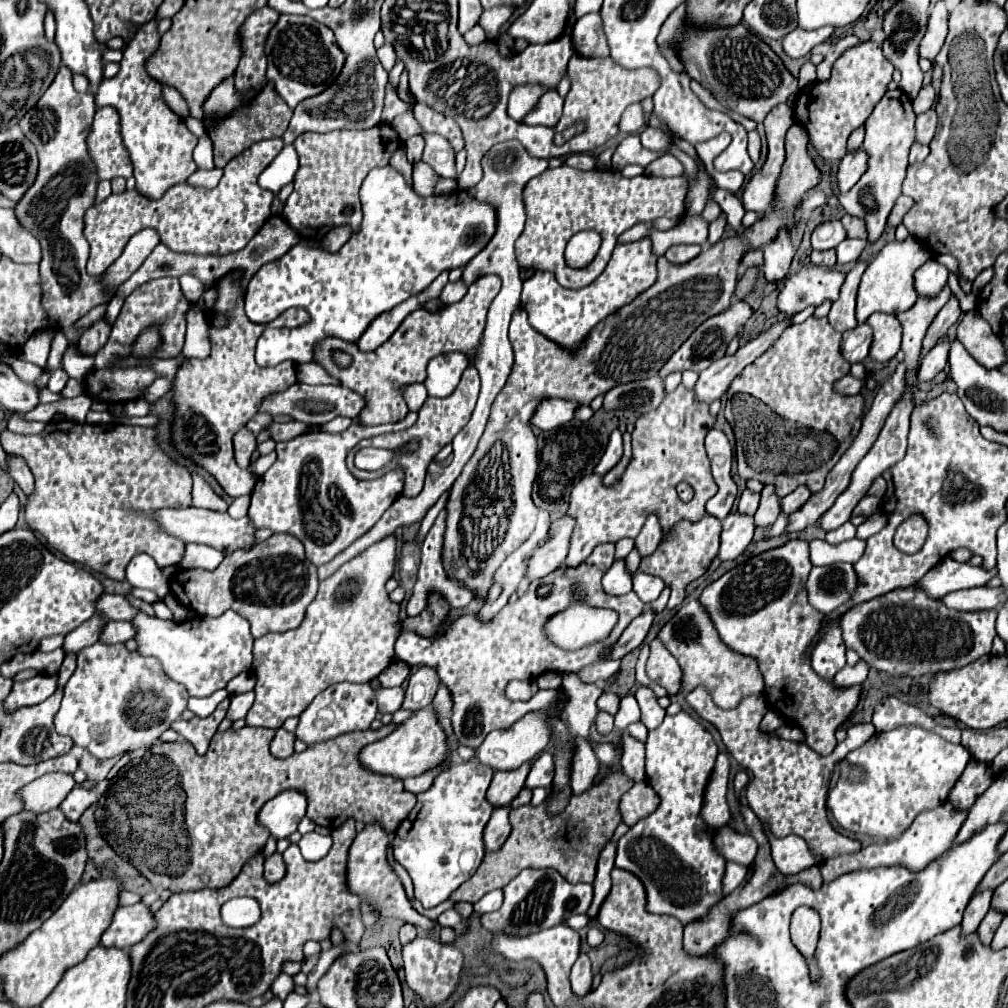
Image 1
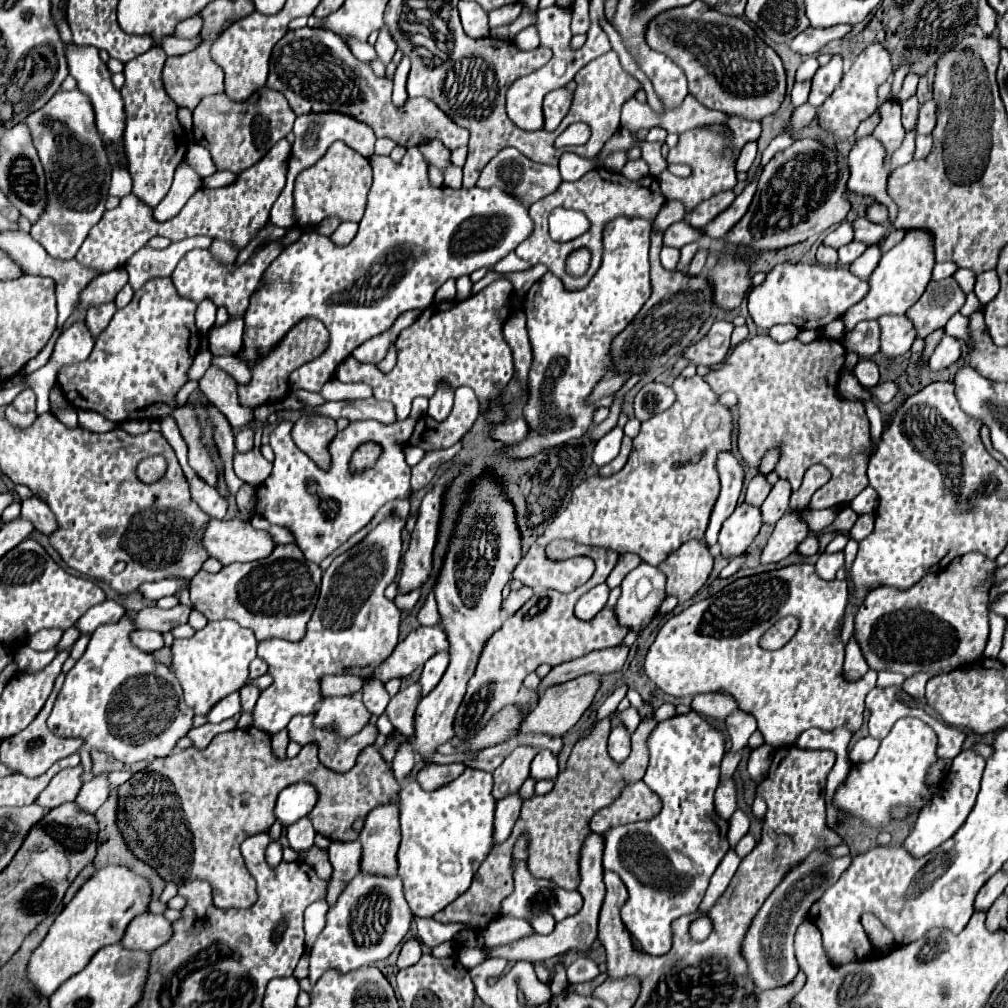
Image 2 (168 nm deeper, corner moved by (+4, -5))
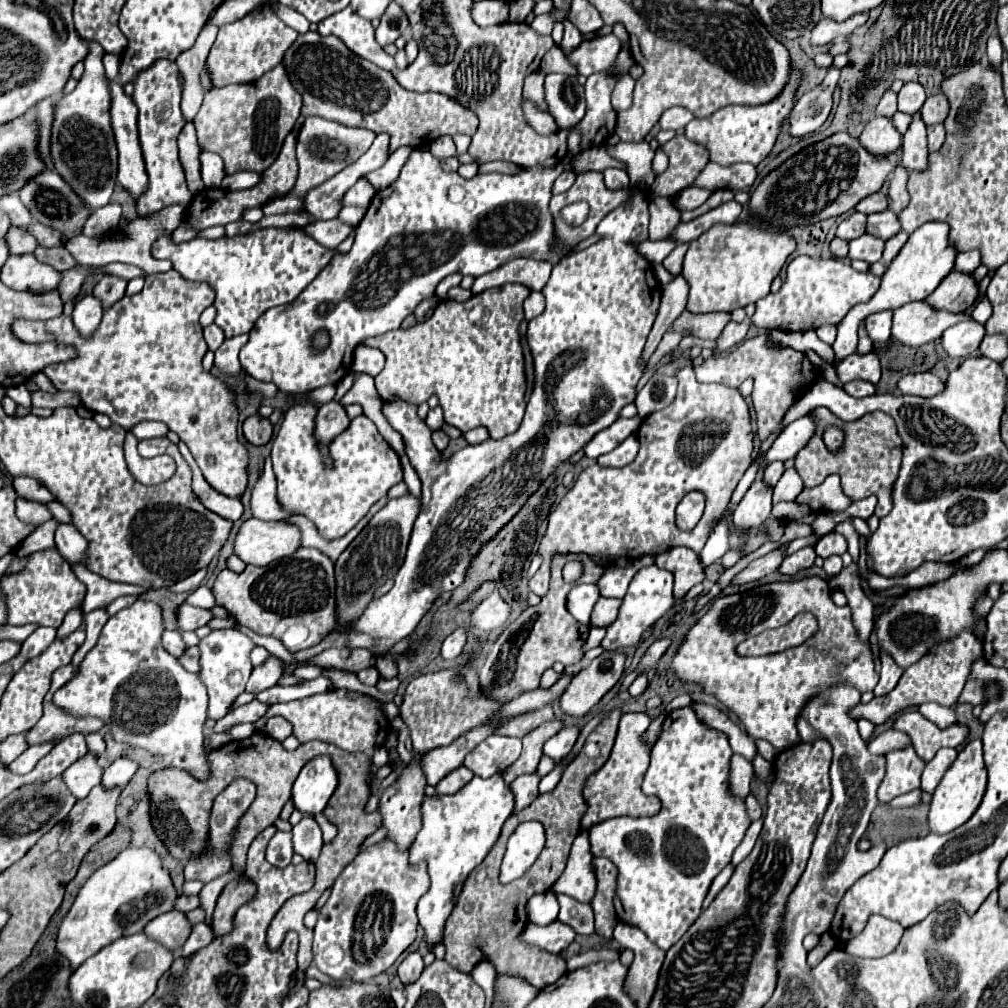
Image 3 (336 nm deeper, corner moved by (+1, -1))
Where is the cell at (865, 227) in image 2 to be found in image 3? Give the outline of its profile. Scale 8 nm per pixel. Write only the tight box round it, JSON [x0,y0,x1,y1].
[866,208,900,240]

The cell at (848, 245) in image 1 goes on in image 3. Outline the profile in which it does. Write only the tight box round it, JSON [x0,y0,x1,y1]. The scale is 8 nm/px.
[848,234,884,262]

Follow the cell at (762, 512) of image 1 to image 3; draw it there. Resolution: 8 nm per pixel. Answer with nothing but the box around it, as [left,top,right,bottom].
[774,468,804,504]

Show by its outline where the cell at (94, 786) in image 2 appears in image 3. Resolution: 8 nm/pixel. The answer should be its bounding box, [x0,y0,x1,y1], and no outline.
[102,756,138,788]

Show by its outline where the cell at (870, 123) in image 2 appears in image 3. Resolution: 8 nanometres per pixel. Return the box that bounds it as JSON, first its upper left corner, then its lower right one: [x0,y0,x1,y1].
[876,90,896,116]

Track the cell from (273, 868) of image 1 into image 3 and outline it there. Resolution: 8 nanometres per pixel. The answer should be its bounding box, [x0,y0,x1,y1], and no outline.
[266,832,294,868]

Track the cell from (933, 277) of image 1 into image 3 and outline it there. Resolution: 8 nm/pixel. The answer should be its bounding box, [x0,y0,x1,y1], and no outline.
[954,250,982,274]

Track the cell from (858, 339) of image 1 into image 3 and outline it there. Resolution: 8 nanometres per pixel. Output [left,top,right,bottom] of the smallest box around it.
[866,312,892,342]

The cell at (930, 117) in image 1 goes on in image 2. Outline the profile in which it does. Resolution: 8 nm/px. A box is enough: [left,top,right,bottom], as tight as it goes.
[917,100,935,136]

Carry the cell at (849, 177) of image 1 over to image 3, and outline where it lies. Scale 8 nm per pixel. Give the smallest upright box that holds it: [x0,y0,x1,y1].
[860,116,902,154]

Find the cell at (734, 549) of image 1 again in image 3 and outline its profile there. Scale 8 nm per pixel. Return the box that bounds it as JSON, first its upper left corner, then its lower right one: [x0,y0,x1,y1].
[732,480,772,528]

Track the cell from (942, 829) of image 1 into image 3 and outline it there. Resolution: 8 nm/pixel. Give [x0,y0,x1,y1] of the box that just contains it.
[930,740,986,834]

